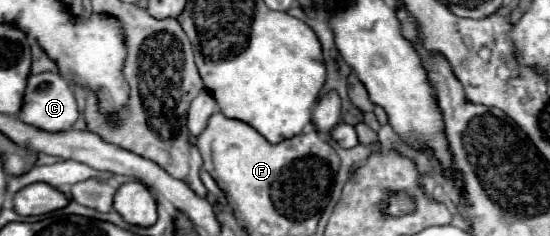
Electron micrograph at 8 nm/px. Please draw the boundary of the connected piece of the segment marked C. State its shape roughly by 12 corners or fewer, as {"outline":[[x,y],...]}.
{"outline":[[55,72],[29,76],[19,118],[61,132],[79,108]]}

